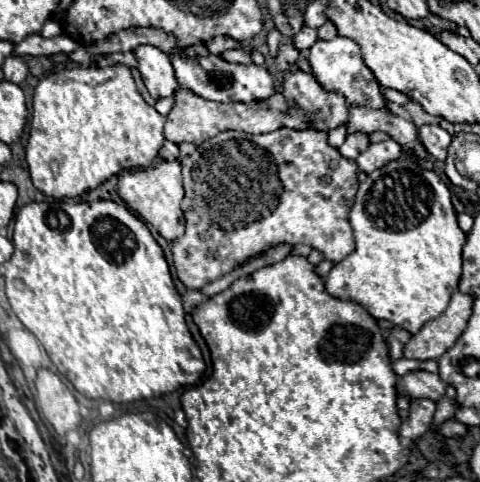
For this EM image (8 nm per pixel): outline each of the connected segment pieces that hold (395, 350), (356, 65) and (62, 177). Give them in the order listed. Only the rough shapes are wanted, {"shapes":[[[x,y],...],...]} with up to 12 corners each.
{"shapes":[[[401,328],[389,332],[391,360],[403,358],[411,334]],[[317,40],[311,70],[347,104],[385,108],[359,44]],[[125,64],[33,94],[33,186],[75,198],[149,166],[161,116]]]}

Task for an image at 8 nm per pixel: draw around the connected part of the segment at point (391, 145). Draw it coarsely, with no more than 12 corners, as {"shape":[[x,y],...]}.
{"shape":[[395,140],[369,144],[359,154],[359,170],[369,172],[397,160]]}

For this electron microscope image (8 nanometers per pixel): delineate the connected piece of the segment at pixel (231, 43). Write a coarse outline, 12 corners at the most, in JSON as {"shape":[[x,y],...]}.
{"shape":[[225,36],[213,38],[205,44],[211,54],[239,48],[239,42]]}

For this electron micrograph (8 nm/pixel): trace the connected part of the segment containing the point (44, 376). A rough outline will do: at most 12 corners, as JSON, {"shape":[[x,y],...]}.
{"shape":[[51,370],[35,378],[39,408],[57,434],[81,422],[69,386]]}

